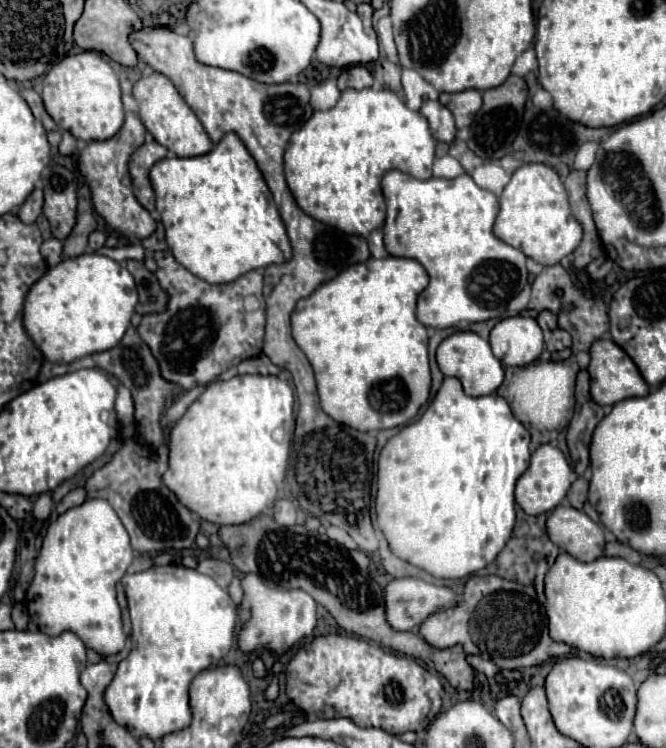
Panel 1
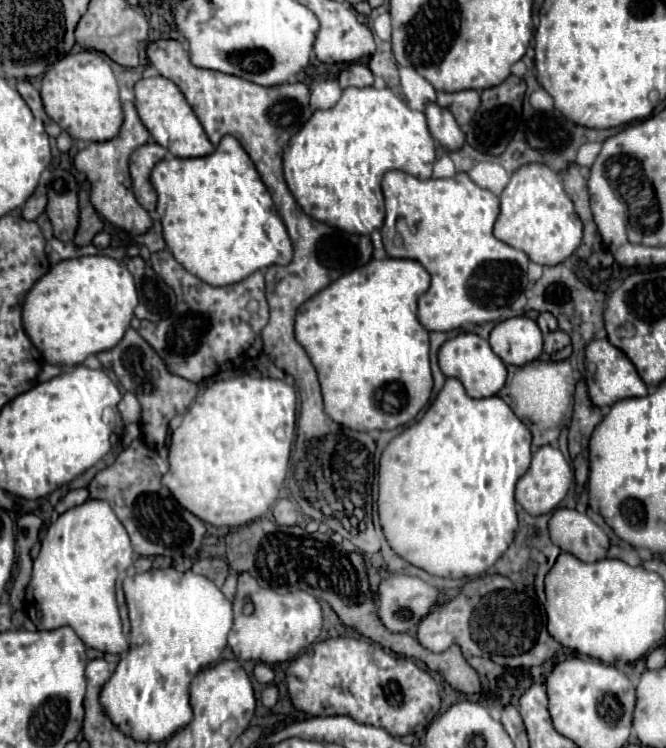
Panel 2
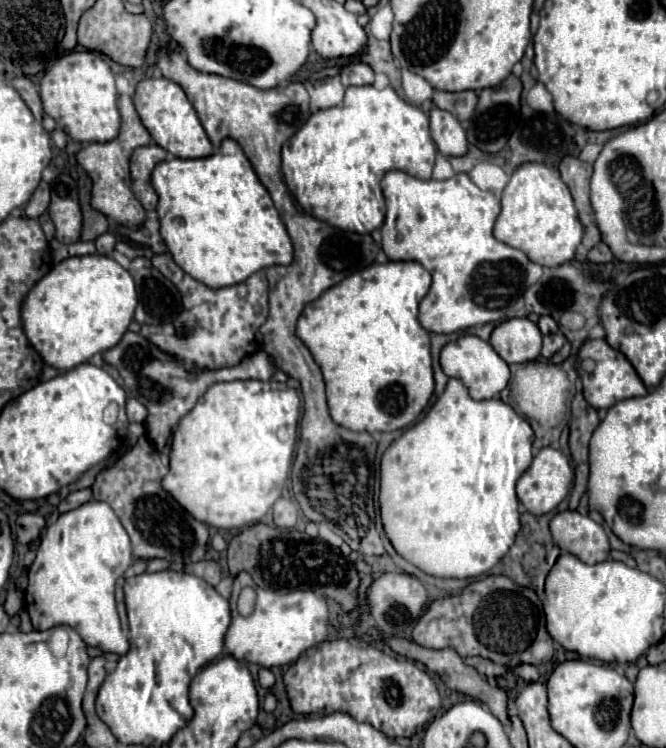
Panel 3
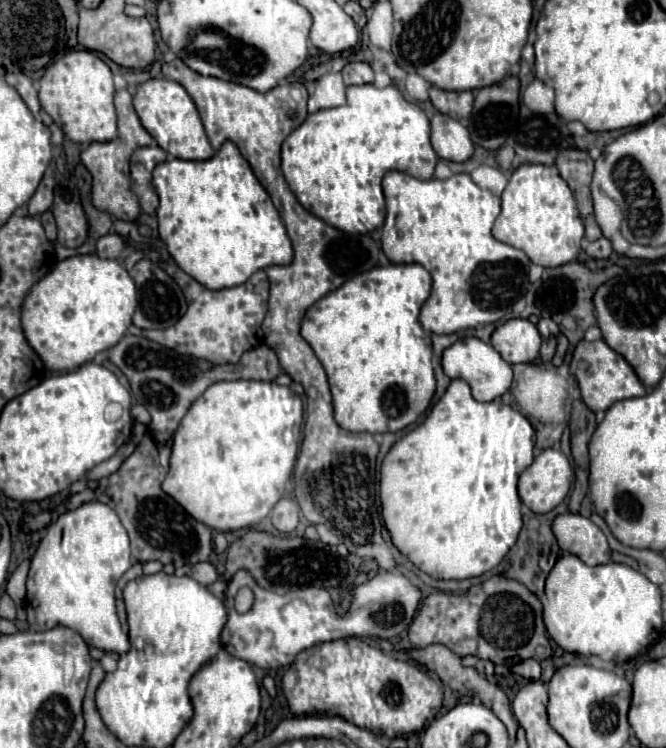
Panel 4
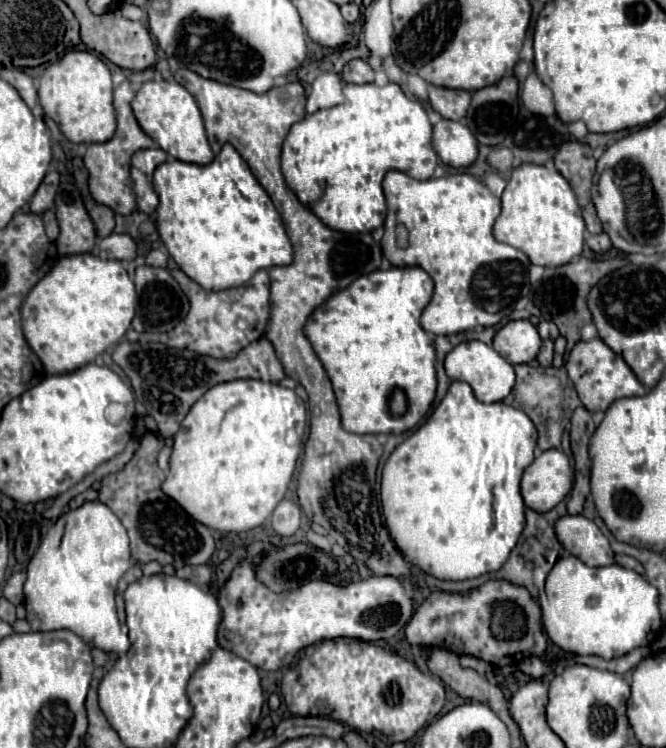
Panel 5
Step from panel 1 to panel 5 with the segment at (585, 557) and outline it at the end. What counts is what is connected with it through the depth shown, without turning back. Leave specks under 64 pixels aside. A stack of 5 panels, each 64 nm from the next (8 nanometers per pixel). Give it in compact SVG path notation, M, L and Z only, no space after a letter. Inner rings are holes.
M562 516L556 522L556 536L570 554L588 566L614 564L614 552L608 538L592 520L584 516Z

